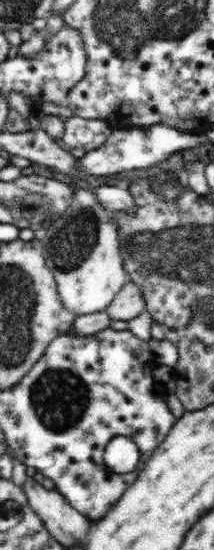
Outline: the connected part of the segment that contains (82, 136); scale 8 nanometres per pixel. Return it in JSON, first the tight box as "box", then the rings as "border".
{"box":[62,115,113,152],"border":[[[74,115],[64,117],[64,135],[62,140],[72,149],[79,147],[86,152],[100,147],[113,132],[106,120],[84,119]]]}

